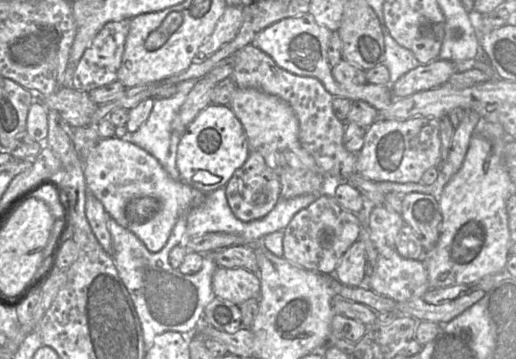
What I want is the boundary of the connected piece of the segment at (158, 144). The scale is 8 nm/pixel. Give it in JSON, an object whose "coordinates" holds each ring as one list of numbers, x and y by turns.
{"coordinates":[[187,80,176,84,177,92,170,98,155,99,153,109,148,119,134,133,127,133,122,140,129,141,144,149,154,156,164,170,174,180,180,180,180,174,176,164,177,149,183,132,173,130,172,122,177,116,181,106,184,104,188,93,194,87,198,80]]}

